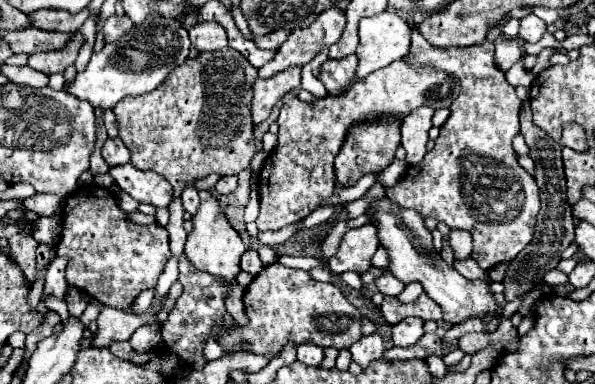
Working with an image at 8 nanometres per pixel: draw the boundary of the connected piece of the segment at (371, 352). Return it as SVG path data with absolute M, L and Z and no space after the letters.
M372 333L362 337L360 341L356 341L350 347L352 353L352 361L356 361L360 367L368 367L372 361L380 359L384 353L384 341L380 333Z

